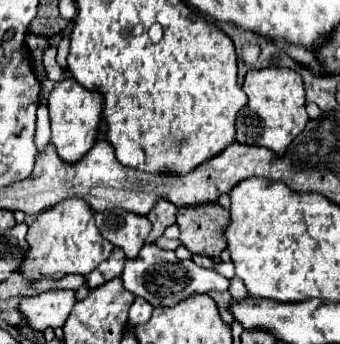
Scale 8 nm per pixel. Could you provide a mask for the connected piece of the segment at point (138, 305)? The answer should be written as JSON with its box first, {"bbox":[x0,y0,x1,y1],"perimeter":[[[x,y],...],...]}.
{"bbox":[129,297,153,327],"perimeter":[[[137,297],[135,303],[129,309],[129,325],[137,327],[141,323],[147,323],[149,317],[151,317],[151,313],[153,313],[153,307],[147,301],[143,301],[143,299]]]}

